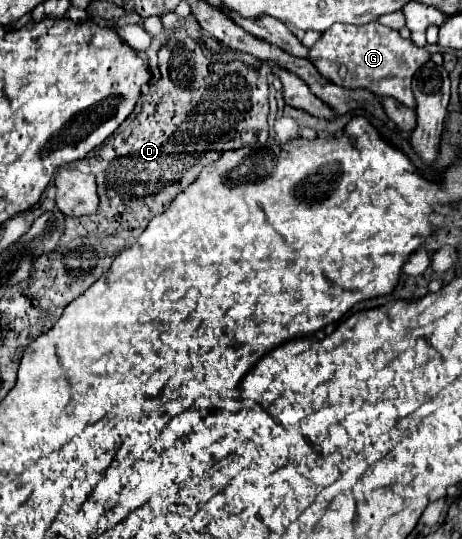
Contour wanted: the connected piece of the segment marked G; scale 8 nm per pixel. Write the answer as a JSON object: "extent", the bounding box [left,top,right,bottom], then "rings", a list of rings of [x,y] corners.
{"extent":[308,23,430,107],"rings":[[[336,23],[328,31],[324,31],[322,37],[312,45],[308,59],[332,83],[338,83],[338,85],[350,87],[350,89],[368,89],[368,91],[372,91],[376,95],[394,97],[406,107],[414,107],[416,103],[414,103],[414,97],[412,97],[410,83],[412,83],[414,73],[430,59],[430,53],[424,47],[418,47],[414,41],[402,39],[398,31],[394,31],[390,27],[384,27],[380,23],[366,23],[366,25],[342,25],[342,23]]]}

